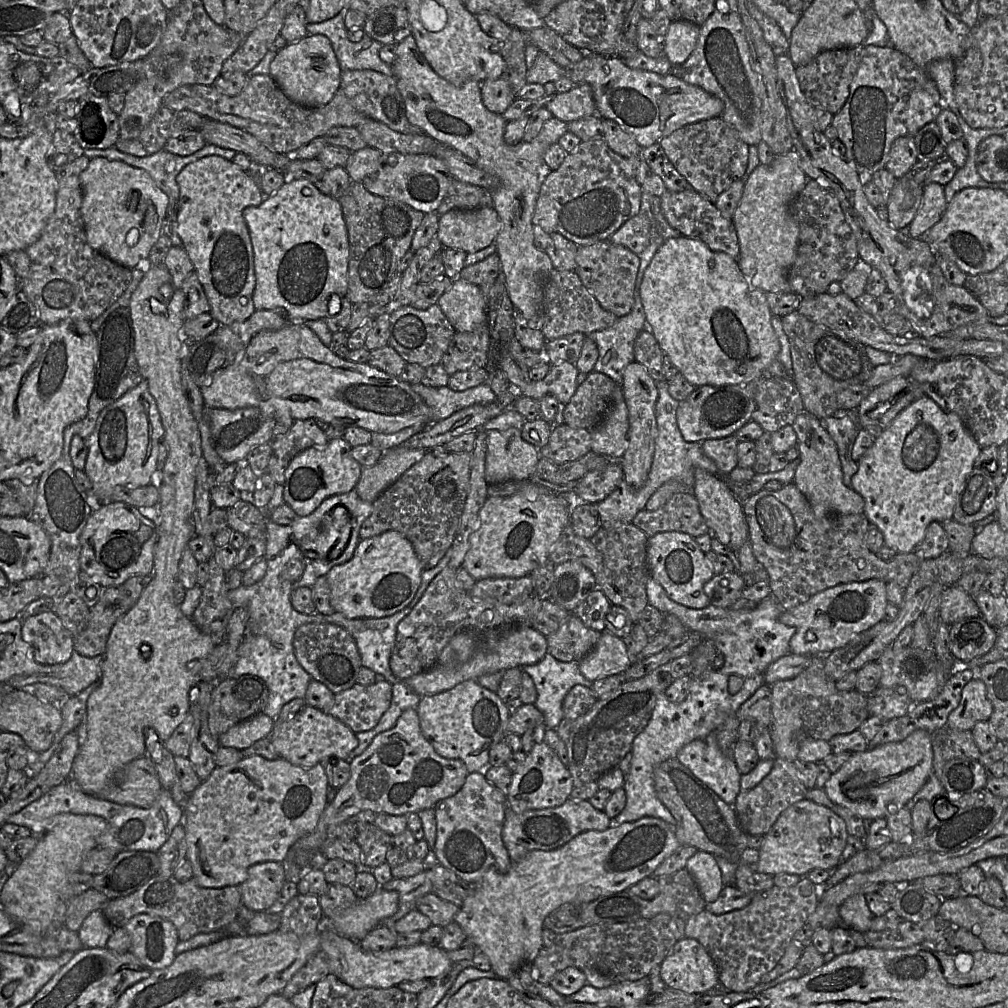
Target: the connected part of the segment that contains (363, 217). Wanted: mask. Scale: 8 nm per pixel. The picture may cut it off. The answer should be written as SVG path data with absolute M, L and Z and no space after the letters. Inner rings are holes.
M351 182L338 201L347 227L349 243L346 297L352 304L372 304L373 298L397 273L398 263L410 249L413 235L425 214L403 202L372 194L357 182Z

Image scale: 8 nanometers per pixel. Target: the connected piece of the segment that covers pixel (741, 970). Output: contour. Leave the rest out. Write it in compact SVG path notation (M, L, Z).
M807 877L787 888L776 886L768 890L754 892L754 897L746 907L728 913L716 915L703 910L690 917L685 927L685 937L696 939L714 961L720 986L730 992L748 992L756 987L763 975L770 972L793 941L794 934L807 923L808 917L815 911L820 900L821 889Z

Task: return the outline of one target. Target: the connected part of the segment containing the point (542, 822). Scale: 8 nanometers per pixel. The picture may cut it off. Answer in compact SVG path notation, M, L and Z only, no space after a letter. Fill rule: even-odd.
M569 798L558 807L527 810L515 813L507 803L502 840L508 851L510 860L517 862L527 853L534 850L553 850L566 844L576 835L589 831L604 831L612 825L612 820L604 810L599 811L590 804L589 800L573 800Z

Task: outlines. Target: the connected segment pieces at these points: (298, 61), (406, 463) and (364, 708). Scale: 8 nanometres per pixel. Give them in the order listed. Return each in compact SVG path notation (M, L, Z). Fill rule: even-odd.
M321 34L310 35L288 43L276 53L270 64L270 76L282 92L294 103L316 108L331 101L340 88L341 68L330 40Z
M395 447L383 452L381 458L370 467L363 467L356 484L358 496L373 503L388 487L428 452L426 449Z
M388 681L371 685L355 684L334 695L333 706L326 711L355 734L374 728L389 708L393 684Z

